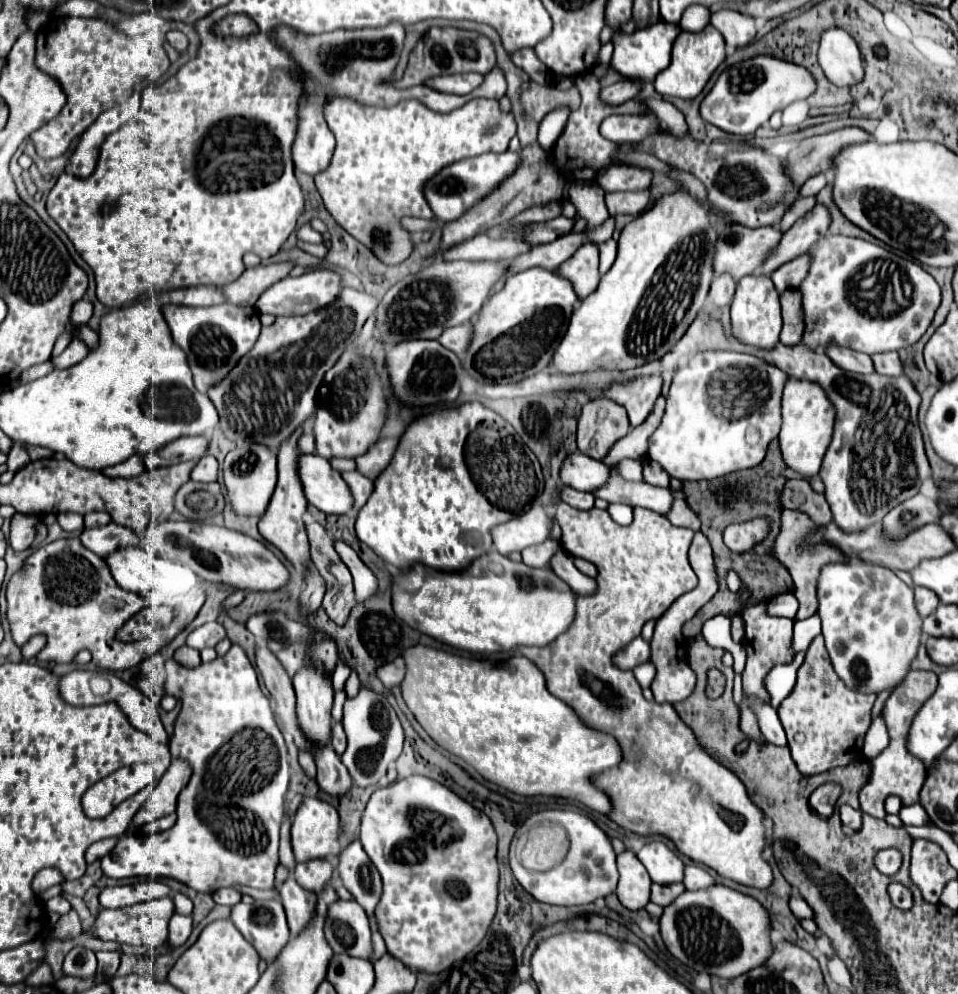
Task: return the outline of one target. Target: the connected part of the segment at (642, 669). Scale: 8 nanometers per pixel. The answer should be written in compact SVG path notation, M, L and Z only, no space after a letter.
M647 661L647 663L639 665L639 667L635 667L635 669L633 669L633 673L635 673L635 679L639 681L639 685L641 685L643 689L647 689L647 687L651 685L653 677L655 677L655 667Z

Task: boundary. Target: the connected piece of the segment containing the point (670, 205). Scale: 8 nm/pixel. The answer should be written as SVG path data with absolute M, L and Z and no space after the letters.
M687 189L667 193L643 215L625 225L619 237L619 253L613 267L601 277L595 293L581 301L573 311L573 323L553 355L549 373L585 373L595 369L623 371L663 357L687 331L703 307L713 279L713 241L717 227L709 221L707 209Z

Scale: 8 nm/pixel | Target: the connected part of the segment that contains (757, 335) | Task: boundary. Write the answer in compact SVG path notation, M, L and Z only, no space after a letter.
M749 275L737 283L735 299L731 303L731 323L733 323L733 335L741 343L761 347L761 349L771 349L779 343L781 305L779 305L779 293L777 293L771 277Z

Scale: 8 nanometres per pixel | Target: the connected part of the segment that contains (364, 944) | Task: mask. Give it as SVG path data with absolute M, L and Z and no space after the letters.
M343 899L329 905L329 913L325 915L325 939L335 953L369 959L371 931L363 907Z

